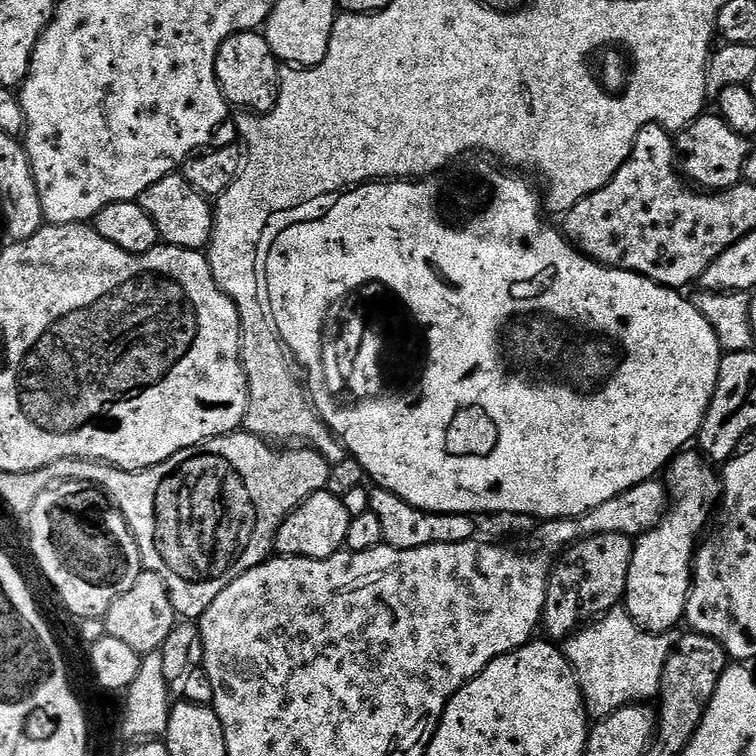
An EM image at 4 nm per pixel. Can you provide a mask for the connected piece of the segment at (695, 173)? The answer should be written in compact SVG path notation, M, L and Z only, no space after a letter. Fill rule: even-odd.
M701 114L694 122L675 133L674 143L679 171L697 189L715 194L741 183L744 163L750 151L750 140L749 137L730 130L730 126L726 126L718 114L708 115Z

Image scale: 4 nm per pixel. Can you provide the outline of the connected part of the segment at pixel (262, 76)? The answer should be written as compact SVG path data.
M259 31L236 32L218 50L216 59L216 77L222 94L233 109L263 114L276 104L276 95L280 93L281 61L270 50L267 35Z

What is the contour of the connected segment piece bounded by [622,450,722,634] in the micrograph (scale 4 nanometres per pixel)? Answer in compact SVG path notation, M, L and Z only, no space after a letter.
M699 451L679 452L666 469L670 503L664 519L635 541L622 604L625 609L628 607L633 622L637 624L633 625L649 634L673 631L677 627L675 624L679 620L681 623L688 611L698 541L709 527L722 496L721 477L717 469L715 472L711 467L715 468Z

